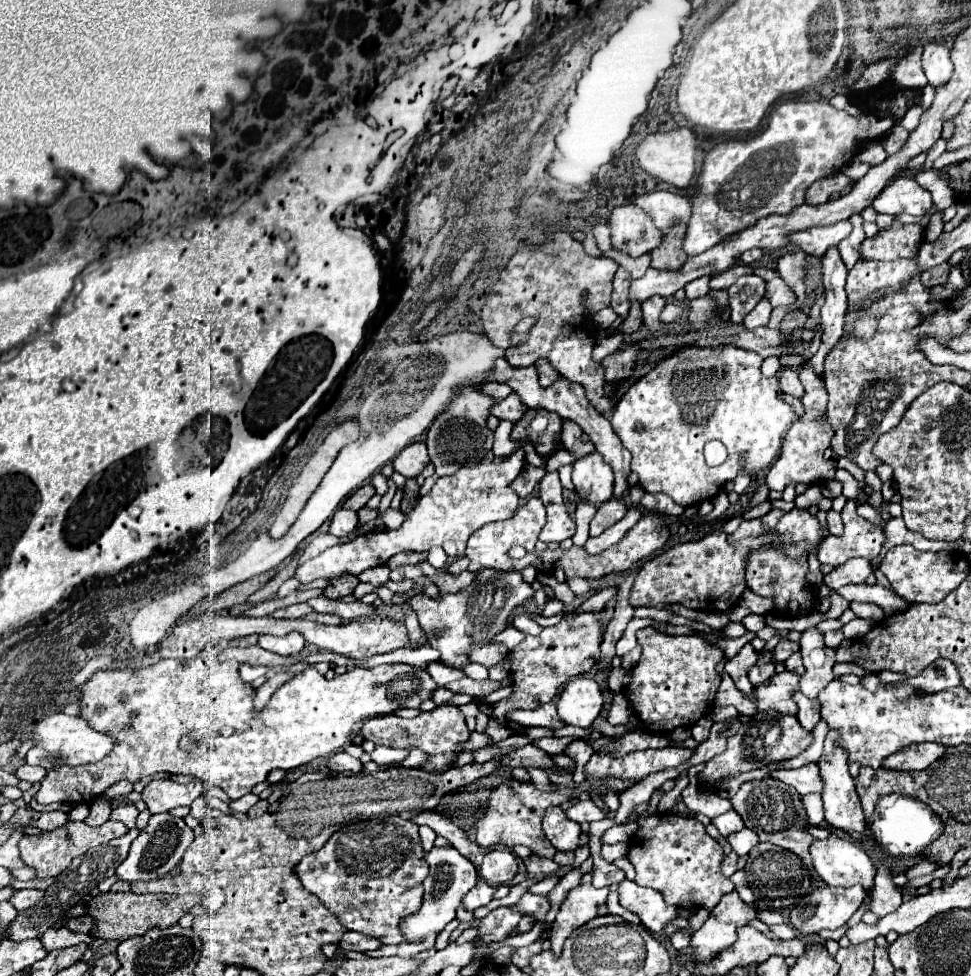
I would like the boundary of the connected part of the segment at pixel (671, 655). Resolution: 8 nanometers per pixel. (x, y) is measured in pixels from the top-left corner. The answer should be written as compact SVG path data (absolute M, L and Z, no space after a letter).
M652 627L638 631L638 643L642 645L642 657L630 671L632 683L630 689L626 689L626 695L632 707L636 707L636 715L640 717L644 729L664 733L678 725L694 725L708 713L708 707L714 701L720 685L716 665L724 659L724 651L712 647L706 639L672 637Z

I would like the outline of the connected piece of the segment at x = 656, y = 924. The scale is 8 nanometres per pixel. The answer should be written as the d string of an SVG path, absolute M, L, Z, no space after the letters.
M628 879L620 883L620 905L636 913L644 927L648 927L648 931L656 935L664 935L666 925L670 925L678 917L678 909L666 905L658 891L640 887Z

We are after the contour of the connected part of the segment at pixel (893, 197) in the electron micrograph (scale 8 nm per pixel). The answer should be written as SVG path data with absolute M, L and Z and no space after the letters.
M898 177L888 187L884 187L884 191L874 199L872 207L878 213L908 213L922 217L924 213L932 213L934 203L932 195L926 189L922 189L914 181L914 177Z

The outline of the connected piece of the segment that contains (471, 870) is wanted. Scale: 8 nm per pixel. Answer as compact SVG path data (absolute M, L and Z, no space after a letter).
M434 847L428 855L426 855L426 863L430 865L430 873L424 879L424 897L422 897L422 907L410 915L410 921L404 919L400 923L402 935L408 939L408 943L400 943L400 945L386 945L380 947L368 955L372 957L388 957L388 955L398 955L398 957L416 957L420 951L432 949L436 937L440 935L440 931L456 917L456 909L462 903L462 897L476 885L478 875L476 875L476 867L462 857L456 849L452 847Z

